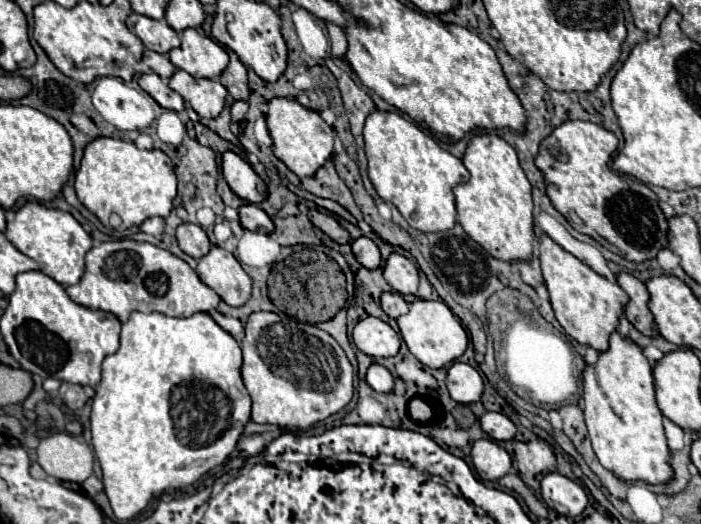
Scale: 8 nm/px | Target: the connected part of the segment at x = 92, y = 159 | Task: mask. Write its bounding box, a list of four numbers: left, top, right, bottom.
[74,138,176,230]

